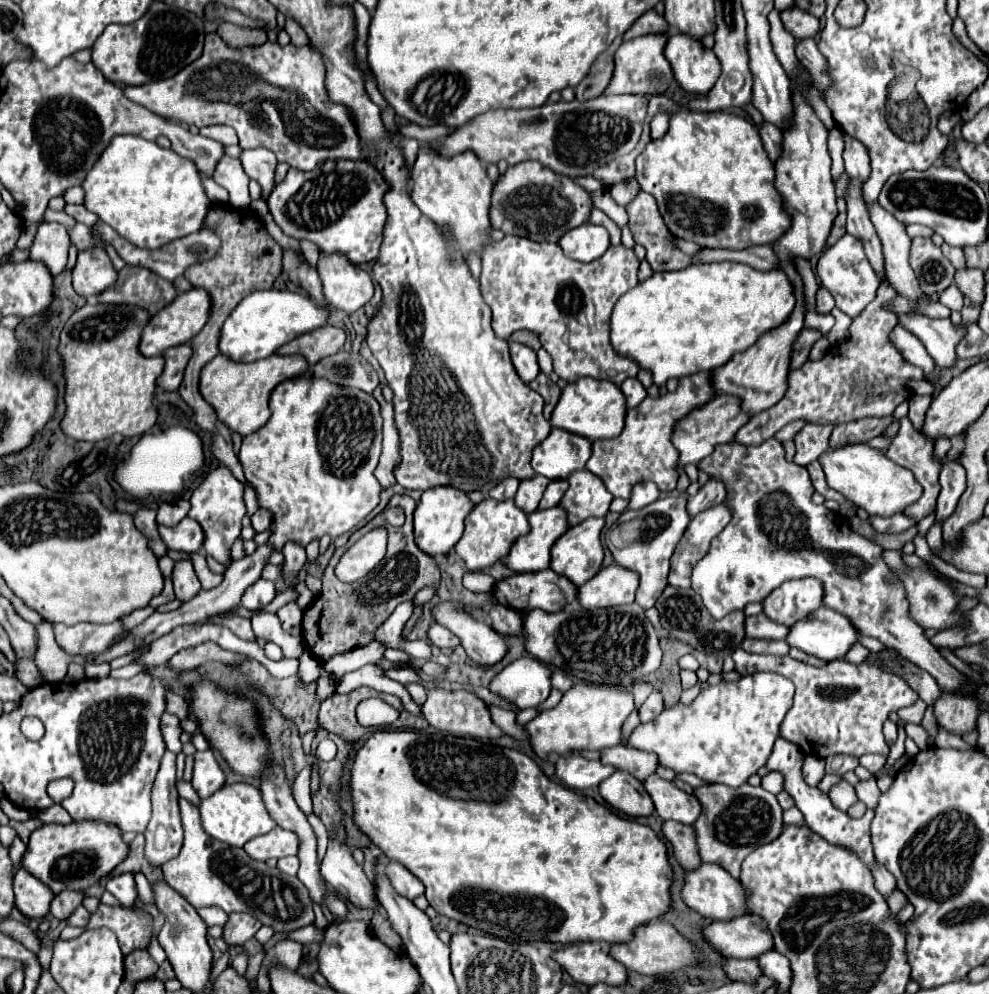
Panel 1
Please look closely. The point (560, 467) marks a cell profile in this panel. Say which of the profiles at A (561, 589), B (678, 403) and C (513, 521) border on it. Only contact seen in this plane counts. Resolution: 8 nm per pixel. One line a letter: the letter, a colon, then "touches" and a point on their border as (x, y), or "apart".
A: apart
B: touches (590, 456)
C: apart

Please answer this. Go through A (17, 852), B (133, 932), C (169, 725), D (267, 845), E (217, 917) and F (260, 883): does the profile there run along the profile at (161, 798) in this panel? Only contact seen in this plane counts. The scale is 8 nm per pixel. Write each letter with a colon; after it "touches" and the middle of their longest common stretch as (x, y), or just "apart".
A: apart
B: apart
C: touches (171, 751)
D: apart
E: apart
F: touches (183, 832)

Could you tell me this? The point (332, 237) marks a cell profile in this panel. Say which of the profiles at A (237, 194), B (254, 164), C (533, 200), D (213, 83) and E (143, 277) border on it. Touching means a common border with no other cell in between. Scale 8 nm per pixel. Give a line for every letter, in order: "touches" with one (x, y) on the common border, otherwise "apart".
A: apart
B: touches (267, 199)
C: apart
D: touches (325, 161)
E: apart

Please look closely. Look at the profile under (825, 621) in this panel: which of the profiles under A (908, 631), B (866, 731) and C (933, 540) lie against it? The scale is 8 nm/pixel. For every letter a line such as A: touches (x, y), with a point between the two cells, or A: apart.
A: touches (846, 617)
B: touches (834, 659)
C: apart

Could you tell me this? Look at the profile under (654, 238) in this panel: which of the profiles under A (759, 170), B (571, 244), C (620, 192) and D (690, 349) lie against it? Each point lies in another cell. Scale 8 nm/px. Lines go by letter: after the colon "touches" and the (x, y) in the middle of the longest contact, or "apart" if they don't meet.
A: touches (659, 212)
B: apart
C: touches (633, 198)
D: touches (672, 270)

